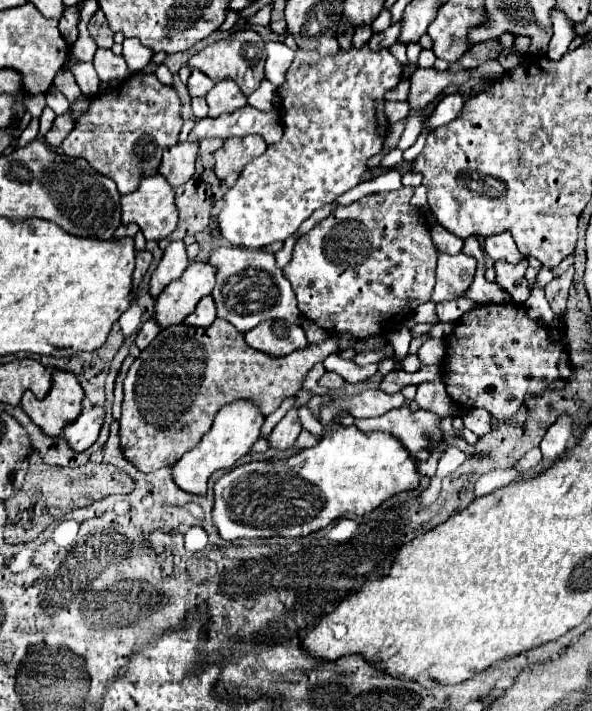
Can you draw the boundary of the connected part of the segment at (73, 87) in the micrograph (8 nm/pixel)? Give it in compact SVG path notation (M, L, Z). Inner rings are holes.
M67 69L59 71L59 75L55 77L53 85L55 85L55 87L57 87L65 97L67 97L69 103L73 103L73 101L77 101L77 99L81 97L81 89L75 82L75 77L73 77Z

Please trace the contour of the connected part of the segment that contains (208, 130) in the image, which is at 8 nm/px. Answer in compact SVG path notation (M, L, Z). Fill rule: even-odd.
M245 105L241 111L233 115L221 115L221 119L203 117L195 123L193 131L189 133L189 141L197 143L211 137L245 137L245 135L261 135L265 143L277 143L283 135L283 119L277 111L269 115Z

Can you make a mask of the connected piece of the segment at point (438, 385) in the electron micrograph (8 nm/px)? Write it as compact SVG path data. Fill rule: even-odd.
M441 381L421 383L417 389L415 401L421 409L433 411L441 417L457 417L457 413L459 413L459 409L453 405L453 401L449 399L449 395L445 391L445 383L441 383Z

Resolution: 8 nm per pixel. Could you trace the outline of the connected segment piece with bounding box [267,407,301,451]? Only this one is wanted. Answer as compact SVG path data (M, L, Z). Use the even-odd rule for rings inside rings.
M293 407L293 409L287 411L287 415L271 431L271 435L267 439L269 447L281 449L281 451L293 447L295 439L299 437L299 431L301 431L301 423L299 423L299 417L297 417L297 409Z

